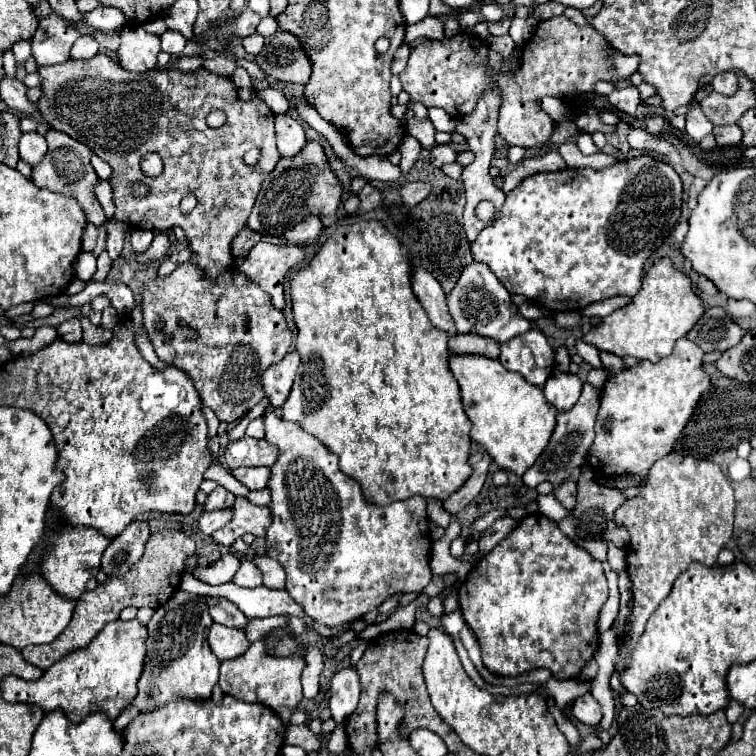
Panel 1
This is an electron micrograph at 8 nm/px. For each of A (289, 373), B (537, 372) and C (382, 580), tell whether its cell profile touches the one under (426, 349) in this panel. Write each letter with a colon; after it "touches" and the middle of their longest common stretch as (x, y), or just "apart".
A: touches (295, 376)
B: apart
C: touches (342, 470)

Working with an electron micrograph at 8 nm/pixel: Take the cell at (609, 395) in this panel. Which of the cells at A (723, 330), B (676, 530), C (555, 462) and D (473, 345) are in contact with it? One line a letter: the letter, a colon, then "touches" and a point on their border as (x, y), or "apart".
A: touches (696, 344)
B: touches (656, 461)
C: touches (594, 426)
D: apart

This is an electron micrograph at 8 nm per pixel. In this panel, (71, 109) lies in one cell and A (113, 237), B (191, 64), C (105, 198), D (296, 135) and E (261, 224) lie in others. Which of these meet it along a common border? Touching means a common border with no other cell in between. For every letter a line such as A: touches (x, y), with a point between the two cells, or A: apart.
A: touches (121, 221)
B: touches (185, 70)
C: touches (113, 199)
D: touches (275, 137)
E: touches (259, 190)

